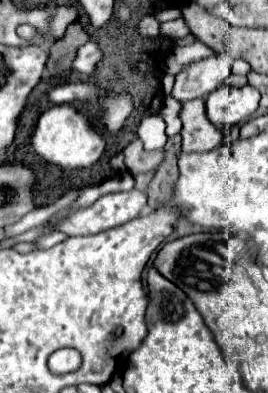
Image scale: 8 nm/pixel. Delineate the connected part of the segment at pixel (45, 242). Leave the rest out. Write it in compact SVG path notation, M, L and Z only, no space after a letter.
M52 232L52 234L48 234L48 236L38 238L38 240L36 240L36 244L38 244L38 248L40 248L40 250L44 250L44 248L50 248L50 246L56 246L56 244L64 242L66 238L68 238L68 236L66 236L66 234L62 234L62 232Z

